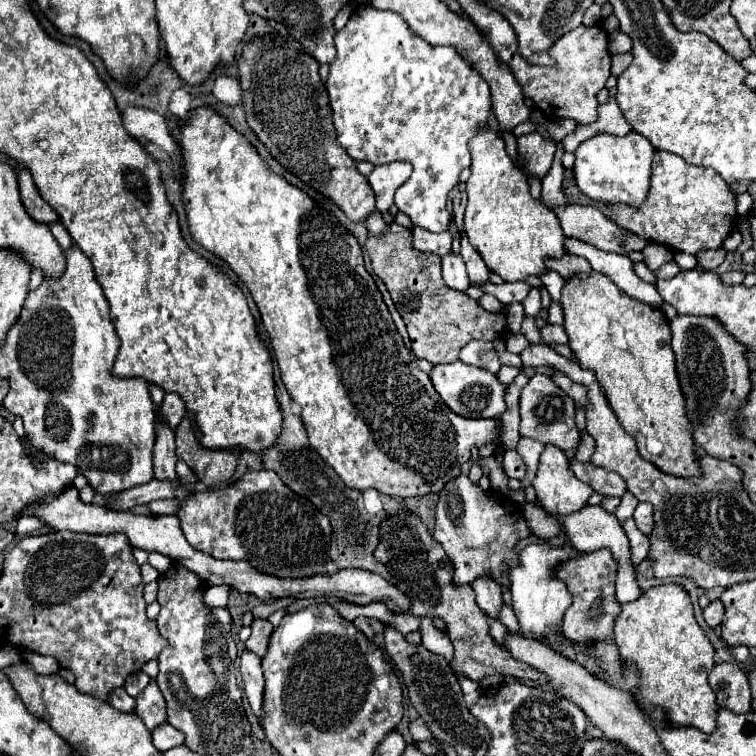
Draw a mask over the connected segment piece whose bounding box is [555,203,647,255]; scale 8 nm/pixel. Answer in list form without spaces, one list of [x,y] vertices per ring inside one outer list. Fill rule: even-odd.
[[[569,203],[567,207],[557,209],[555,215],[567,237],[581,239],[607,253],[629,255],[631,251],[643,251],[647,245],[645,239],[615,225],[603,211],[597,211],[597,207],[591,205]]]

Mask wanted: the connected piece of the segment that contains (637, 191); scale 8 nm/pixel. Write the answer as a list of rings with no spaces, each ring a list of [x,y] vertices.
[[[609,133],[595,135],[579,145],[575,151],[575,181],[577,187],[593,201],[605,205],[631,205],[641,207],[649,193],[651,159],[655,147],[639,133],[629,133],[625,137],[615,137]]]

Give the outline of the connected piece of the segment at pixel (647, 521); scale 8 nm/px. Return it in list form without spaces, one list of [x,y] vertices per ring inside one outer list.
[[[639,503],[635,513],[633,513],[633,519],[635,519],[641,533],[645,533],[645,535],[651,533],[651,529],[653,529],[653,509],[651,509],[649,503]]]

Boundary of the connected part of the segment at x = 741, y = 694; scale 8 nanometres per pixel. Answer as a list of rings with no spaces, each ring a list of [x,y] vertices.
[[[717,663],[709,675],[709,685],[717,695],[717,705],[721,709],[731,709],[733,713],[751,711],[747,673],[737,663]]]

